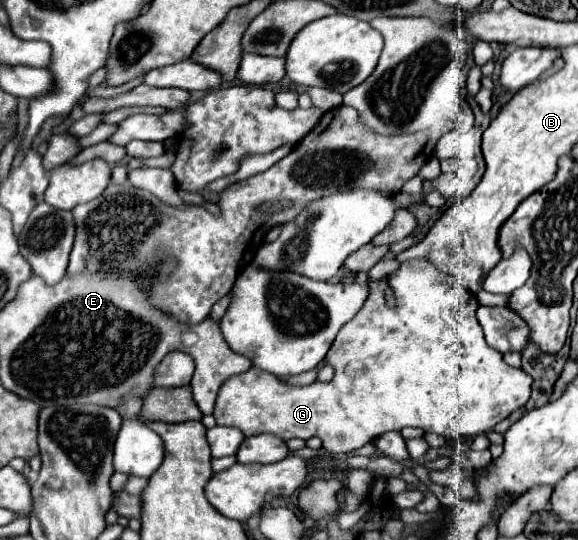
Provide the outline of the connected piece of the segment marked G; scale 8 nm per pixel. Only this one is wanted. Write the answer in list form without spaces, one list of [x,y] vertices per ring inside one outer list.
[[[408,260],[388,278],[368,280],[368,290],[364,306],[340,328],[328,350],[326,362],[334,368],[334,378],[328,384],[312,382],[310,386],[290,388],[276,376],[250,368],[244,374],[228,378],[220,388],[214,408],[216,424],[240,428],[244,436],[274,434],[282,440],[308,440],[318,436],[330,454],[342,454],[362,448],[384,432],[402,430],[406,426],[436,432],[450,440],[478,436],[528,402],[532,376],[508,366],[502,354],[486,344],[480,324],[476,322],[476,308],[480,304],[456,278],[440,272],[428,260]]]

